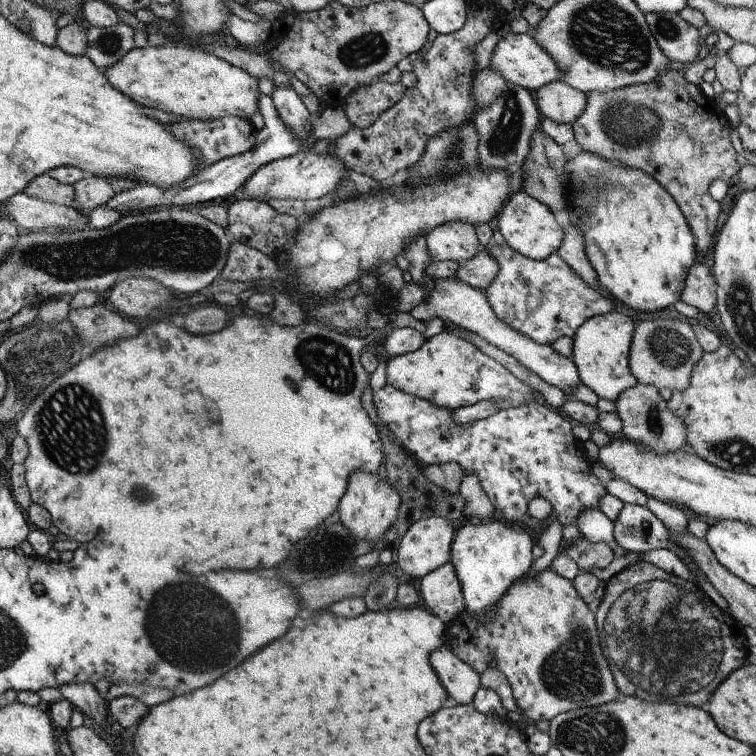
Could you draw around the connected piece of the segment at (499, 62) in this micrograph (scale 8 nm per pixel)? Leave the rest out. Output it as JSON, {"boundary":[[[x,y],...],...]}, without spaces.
{"boundary":[[[511,30],[498,41],[492,50],[488,68],[497,71],[506,83],[514,83],[522,88],[536,91],[541,86],[556,81],[560,72],[554,59],[550,58],[541,46],[538,46],[530,32],[515,34]]]}

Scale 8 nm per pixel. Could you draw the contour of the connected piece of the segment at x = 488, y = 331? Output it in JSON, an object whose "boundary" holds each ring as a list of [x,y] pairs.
{"boundary":[[[458,277],[445,279],[431,279],[431,290],[428,297],[422,301],[417,307],[414,307],[410,314],[416,318],[428,322],[433,318],[441,318],[446,322],[453,322],[460,329],[465,329],[469,332],[476,332],[480,338],[484,338],[514,356],[520,364],[532,370],[534,374],[538,374],[544,382],[552,384],[560,388],[565,394],[571,391],[578,383],[582,383],[577,371],[575,362],[567,356],[556,352],[550,345],[538,344],[534,339],[527,337],[527,334],[519,333],[513,326],[507,325],[498,315],[492,310],[487,294],[482,289],[475,289],[467,282],[459,281]]]}

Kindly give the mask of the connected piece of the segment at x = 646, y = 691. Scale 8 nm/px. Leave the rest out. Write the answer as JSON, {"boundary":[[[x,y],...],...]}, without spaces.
{"boundary":[[[641,558],[607,581],[595,621],[601,646],[622,696],[704,708],[717,686],[748,662],[749,643],[730,612],[719,609],[698,585]]]}

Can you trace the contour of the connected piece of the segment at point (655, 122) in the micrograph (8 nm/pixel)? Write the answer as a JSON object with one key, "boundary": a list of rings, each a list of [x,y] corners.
{"boundary":[[[669,70],[665,73],[660,73],[652,82],[625,86],[619,89],[611,90],[607,93],[601,93],[598,91],[592,91],[587,94],[587,105],[583,110],[583,113],[572,123],[573,133],[576,142],[582,146],[584,151],[591,151],[597,153],[601,157],[605,157],[609,161],[620,162],[626,167],[637,168],[647,172],[651,177],[654,177],[671,195],[676,201],[676,204],[680,207],[680,210],[684,213],[690,228],[692,229],[695,245],[700,252],[706,252],[712,245],[712,238],[714,238],[714,230],[716,230],[718,214],[720,214],[720,203],[708,193],[708,187],[714,180],[725,180],[728,182],[734,174],[740,169],[740,165],[736,161],[736,150],[732,148],[732,142],[730,141],[730,129],[734,125],[731,113],[728,110],[721,110],[718,107],[716,100],[712,100],[707,97],[700,87],[692,84],[684,74],[684,70]]]}

